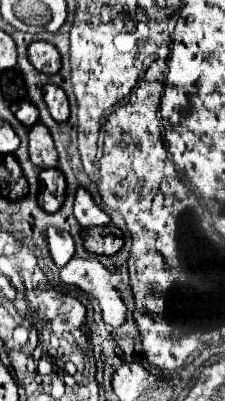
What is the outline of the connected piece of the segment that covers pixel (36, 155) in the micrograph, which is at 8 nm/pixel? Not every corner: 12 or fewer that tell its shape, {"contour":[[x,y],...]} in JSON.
{"contour":[[43,123],[29,127],[29,159],[57,167],[57,151]]}

